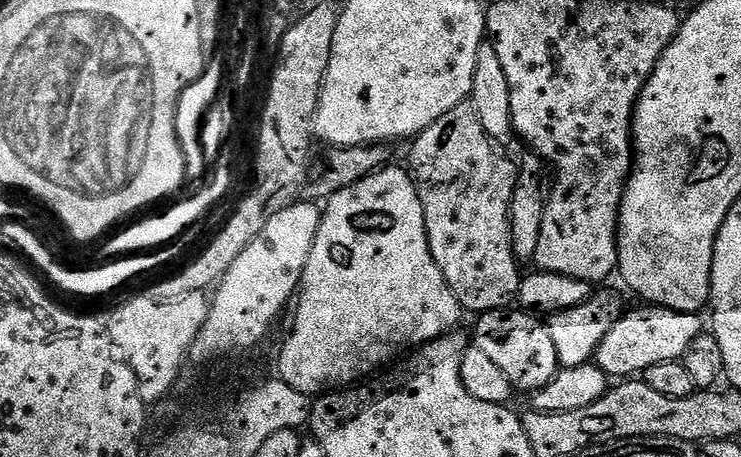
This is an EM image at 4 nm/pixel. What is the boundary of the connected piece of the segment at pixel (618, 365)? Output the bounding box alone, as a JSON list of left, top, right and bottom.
[594,306,706,378]

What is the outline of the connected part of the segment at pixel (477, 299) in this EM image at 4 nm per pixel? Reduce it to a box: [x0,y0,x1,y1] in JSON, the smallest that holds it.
[410,102,522,314]

